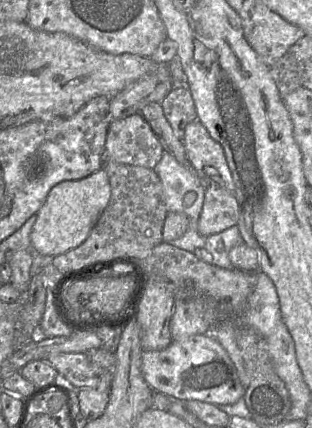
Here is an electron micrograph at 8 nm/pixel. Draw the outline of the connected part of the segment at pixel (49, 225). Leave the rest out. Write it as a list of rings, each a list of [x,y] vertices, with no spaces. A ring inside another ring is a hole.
[[[101,168],[79,180],[67,180],[56,184],[48,193],[30,234],[31,250],[55,257],[81,245],[107,207],[111,186],[105,169]]]

